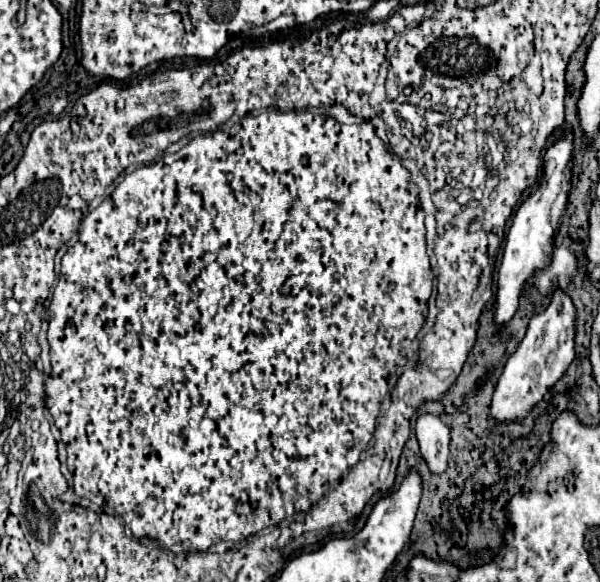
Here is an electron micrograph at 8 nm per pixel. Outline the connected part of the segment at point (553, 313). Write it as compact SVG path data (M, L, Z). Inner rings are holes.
M555 291L549 307L529 321L525 339L509 357L491 401L491 417L497 425L523 421L533 407L551 391L551 387L565 375L569 363L575 359L575 307L563 291Z

